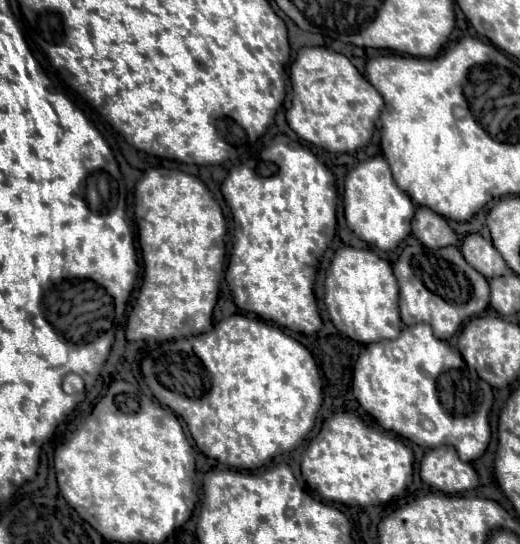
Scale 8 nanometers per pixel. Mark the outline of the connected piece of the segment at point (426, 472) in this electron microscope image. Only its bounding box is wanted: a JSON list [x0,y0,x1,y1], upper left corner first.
[419,446,479,494]

